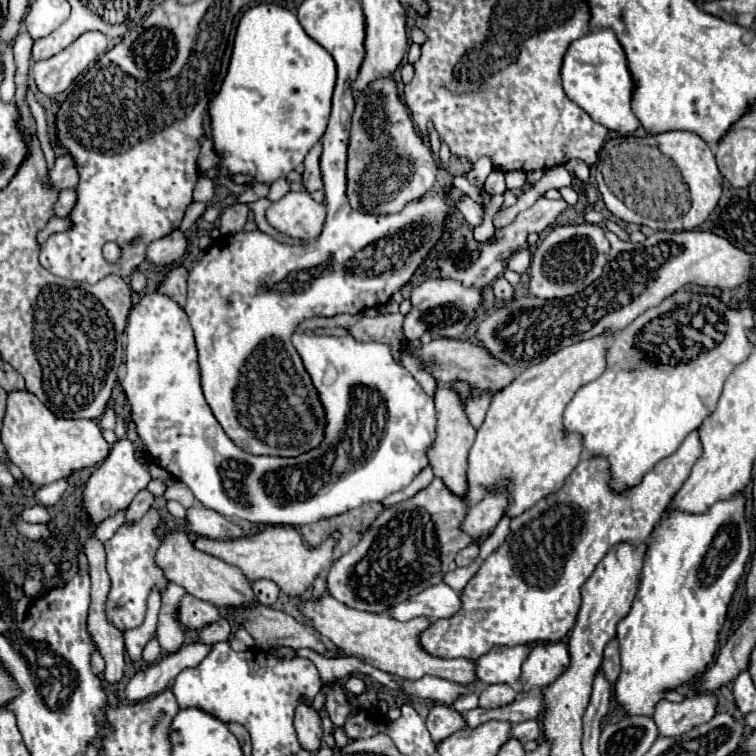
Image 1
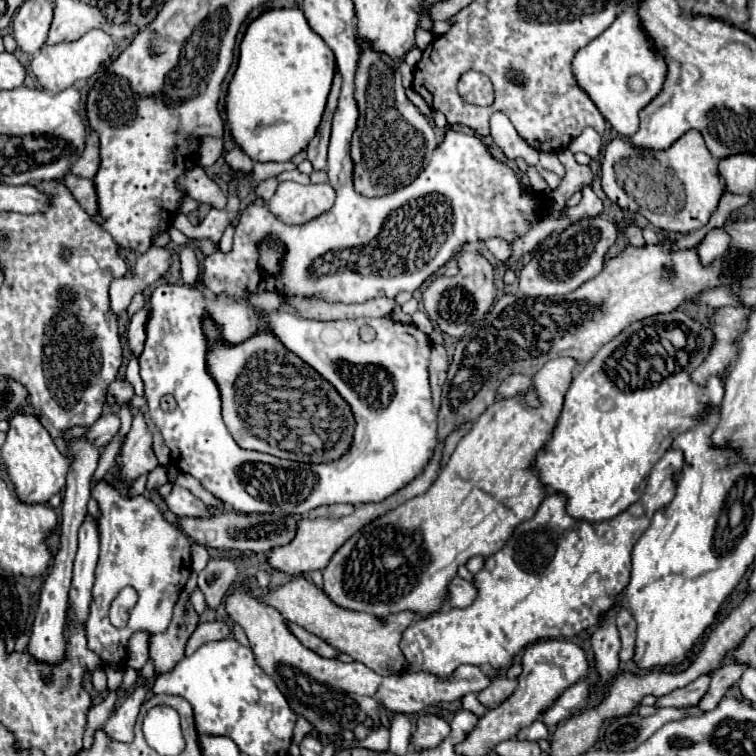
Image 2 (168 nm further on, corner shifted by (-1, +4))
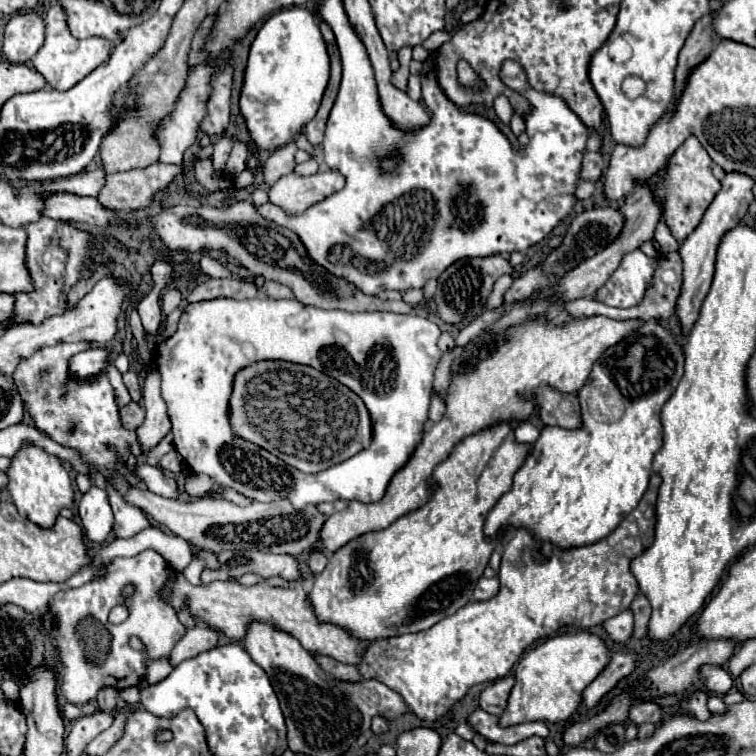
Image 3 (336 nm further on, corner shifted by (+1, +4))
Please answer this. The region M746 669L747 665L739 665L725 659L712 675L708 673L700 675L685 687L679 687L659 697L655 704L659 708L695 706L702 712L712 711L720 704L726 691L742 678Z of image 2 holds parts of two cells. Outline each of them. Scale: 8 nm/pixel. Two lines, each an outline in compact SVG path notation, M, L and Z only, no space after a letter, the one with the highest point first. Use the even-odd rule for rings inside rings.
M725 659L725 661L717 667L711 678L711 683L699 703L695 707L702 710L702 712L712 711L716 709L716 706L720 704L726 691L732 687L732 685L737 684L744 671L747 669L747 665L739 665L732 660Z
M708 673L700 675L700 677L694 679L694 681L691 681L688 685L685 685L685 687L679 687L671 691L671 693L659 697L655 704L659 708L696 706L701 697L708 691L711 678L712 675Z

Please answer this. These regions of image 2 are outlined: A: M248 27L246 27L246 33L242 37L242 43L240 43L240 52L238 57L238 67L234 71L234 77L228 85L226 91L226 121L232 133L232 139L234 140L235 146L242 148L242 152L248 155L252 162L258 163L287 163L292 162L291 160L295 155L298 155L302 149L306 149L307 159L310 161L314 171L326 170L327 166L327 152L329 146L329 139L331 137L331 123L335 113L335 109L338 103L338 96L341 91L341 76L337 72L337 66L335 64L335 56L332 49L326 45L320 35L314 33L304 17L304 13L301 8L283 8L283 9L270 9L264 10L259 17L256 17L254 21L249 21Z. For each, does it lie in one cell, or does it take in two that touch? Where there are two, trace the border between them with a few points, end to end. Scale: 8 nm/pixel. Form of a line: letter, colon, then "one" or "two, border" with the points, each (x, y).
A: two, border (336, 71), (316, 132), (305, 146), (306, 148)

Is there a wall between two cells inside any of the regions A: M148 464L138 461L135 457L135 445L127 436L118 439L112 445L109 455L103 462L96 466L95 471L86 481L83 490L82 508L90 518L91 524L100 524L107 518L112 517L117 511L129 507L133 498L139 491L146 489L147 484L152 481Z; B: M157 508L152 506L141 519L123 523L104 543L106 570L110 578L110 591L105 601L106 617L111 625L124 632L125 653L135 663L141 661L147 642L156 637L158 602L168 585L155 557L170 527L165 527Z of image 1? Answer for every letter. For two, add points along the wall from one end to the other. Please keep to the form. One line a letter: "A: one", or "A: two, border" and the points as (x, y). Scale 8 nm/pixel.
A: one
B: two, border (160, 593), (155, 589), (147, 597), (145, 616), (140, 625), (129, 628), (124, 632)

